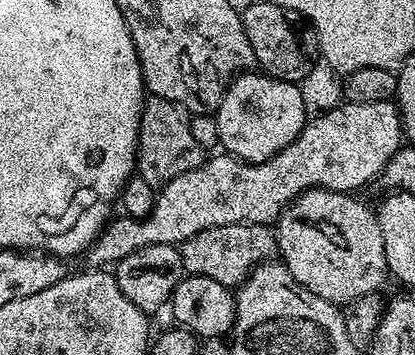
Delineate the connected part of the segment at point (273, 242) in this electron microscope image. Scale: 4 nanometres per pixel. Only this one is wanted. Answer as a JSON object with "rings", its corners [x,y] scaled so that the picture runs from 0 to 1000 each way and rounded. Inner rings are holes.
{"rings":[[[564,628],[561,634],[523,634],[455,668],[436,690],[441,758],[455,775],[492,775],[513,792],[533,792],[533,803],[559,814],[573,811],[605,777],[605,766],[624,749],[665,727],[672,679],[665,654],[631,628]]]}

